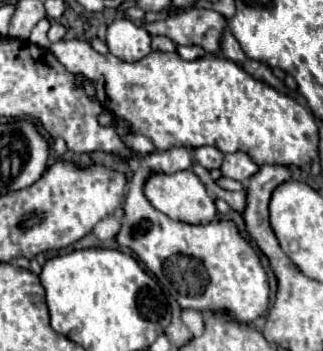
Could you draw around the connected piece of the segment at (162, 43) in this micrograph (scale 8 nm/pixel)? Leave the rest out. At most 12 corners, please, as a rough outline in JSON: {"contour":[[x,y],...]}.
{"contour":[[151,37],[153,51],[175,51],[169,37]]}

